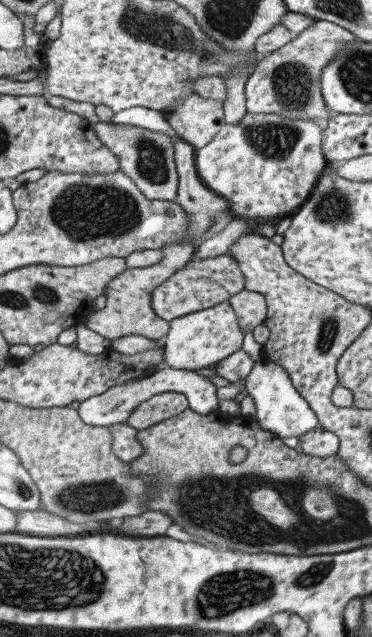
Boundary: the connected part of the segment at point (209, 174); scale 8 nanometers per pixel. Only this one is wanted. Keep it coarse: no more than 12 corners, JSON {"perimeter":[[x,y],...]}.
{"perimeter":[[246,113],[195,148],[229,216],[277,221],[325,168],[316,121]]}

